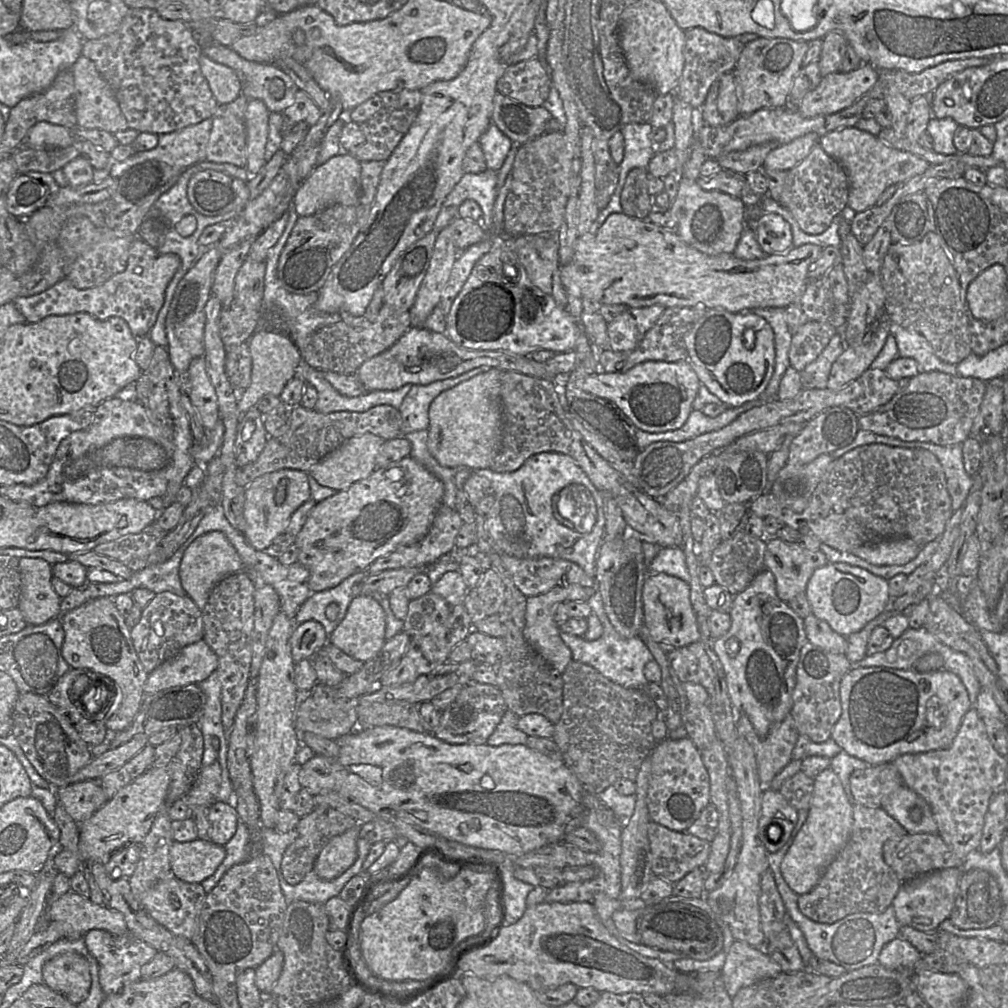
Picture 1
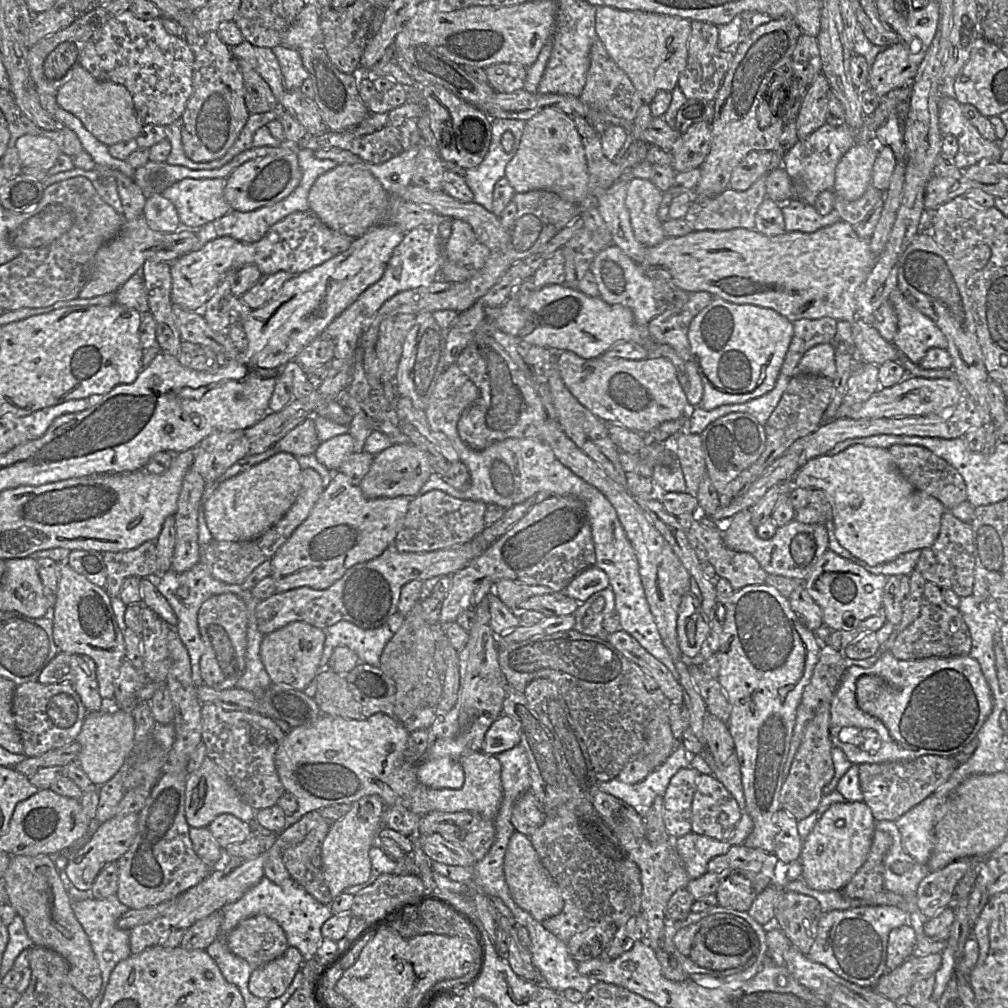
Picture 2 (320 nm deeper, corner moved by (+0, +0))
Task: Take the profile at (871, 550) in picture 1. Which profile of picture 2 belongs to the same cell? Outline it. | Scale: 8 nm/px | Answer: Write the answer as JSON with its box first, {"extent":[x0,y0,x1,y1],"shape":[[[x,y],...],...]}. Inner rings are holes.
{"extent":[792,444,946,566],"shape":[[[854,444],[836,455],[823,454],[810,459],[792,477],[795,488],[817,488],[824,491],[833,507],[835,536],[855,557],[870,566],[894,560],[906,552],[930,547],[937,539],[941,517],[946,511],[935,497],[915,489],[901,474],[888,449]]]}

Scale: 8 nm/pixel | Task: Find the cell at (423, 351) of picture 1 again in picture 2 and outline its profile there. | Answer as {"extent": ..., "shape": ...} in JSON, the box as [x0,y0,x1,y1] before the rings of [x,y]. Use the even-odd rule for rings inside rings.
{"extent":[555,351,690,433],"shape":[[[561,351],[555,363],[565,386],[584,407],[606,423],[620,424],[638,433],[647,433],[664,421],[685,415],[685,407],[690,405],[673,364],[665,357],[648,357],[642,360],[599,357],[584,359],[574,352]]]}

